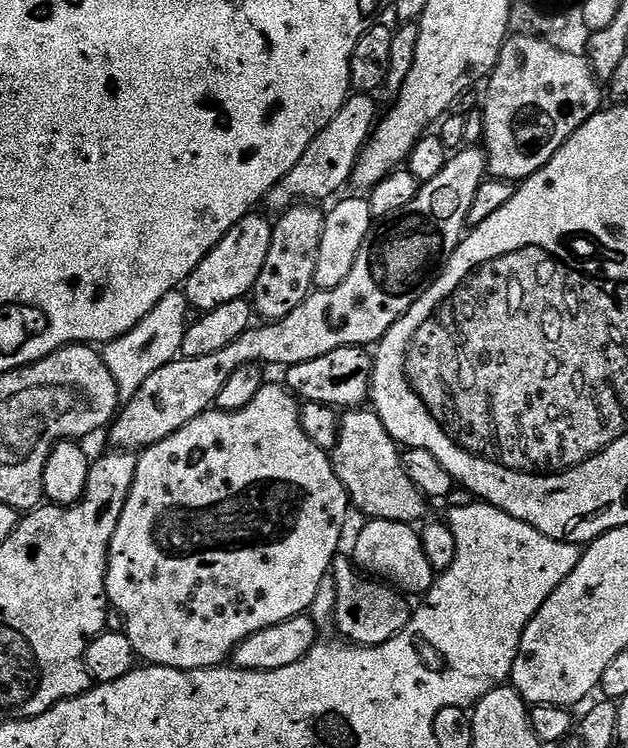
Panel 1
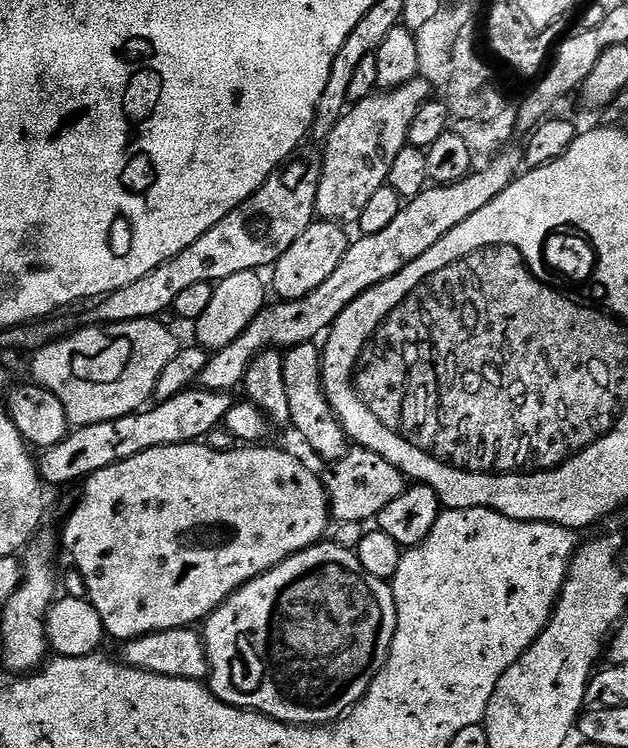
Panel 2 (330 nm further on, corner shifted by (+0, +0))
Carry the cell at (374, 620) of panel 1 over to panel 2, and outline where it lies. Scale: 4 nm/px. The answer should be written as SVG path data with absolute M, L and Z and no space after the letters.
M321 542L315 544L313 548L302 550L290 558L286 558L269 572L263 572L250 583L242 585L233 596L229 596L219 608L212 611L207 620L203 621L202 635L206 654L210 658L210 674L206 684L222 702L235 708L247 708L250 712L260 712L264 716L269 716L271 720L277 720L283 724L327 726L347 716L352 711L352 707L366 694L366 690L370 690L370 686L376 675L382 670L382 666L390 654L390 646L394 642L396 603L392 585L389 581L374 578L374 574L367 572L351 547L343 548L340 544L328 543Z

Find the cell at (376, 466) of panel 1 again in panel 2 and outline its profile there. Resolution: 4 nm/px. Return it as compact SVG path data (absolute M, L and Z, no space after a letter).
M315 343L299 344L283 353L286 398L290 398L290 424L300 431L302 439L316 456L328 462L343 458L350 451L348 435L344 433L336 411L324 397L324 365L322 352Z

